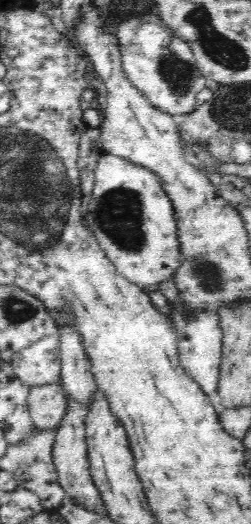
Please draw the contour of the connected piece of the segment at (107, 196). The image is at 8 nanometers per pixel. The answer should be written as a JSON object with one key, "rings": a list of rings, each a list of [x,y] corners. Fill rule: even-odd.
{"rings":[[[105,153],[98,159],[94,169],[95,183],[88,203],[89,209],[84,214],[84,222],[98,240],[100,248],[108,255],[108,259],[116,265],[118,273],[122,273],[128,281],[150,287],[168,282],[176,277],[182,265],[180,252],[180,235],[176,212],[163,188],[161,177],[147,167],[136,165],[128,159]]]}

